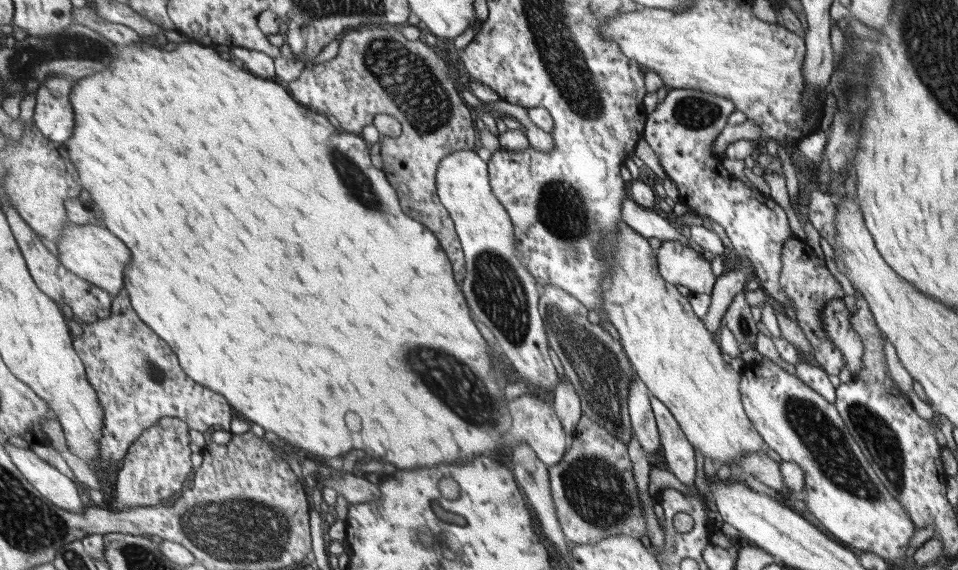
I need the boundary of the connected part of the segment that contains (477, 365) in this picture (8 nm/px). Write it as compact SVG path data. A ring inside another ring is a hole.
M144 39L144 40L143 40L143 41L140 41L140 42L138 42L138 43L136 43L136 44L133 44L133 45L119 45L119 44L116 44L116 46L117 46L117 49L118 49L118 50L119 50L119 57L118 57L118 58L117 58L117 59L116 59L116 60L115 60L115 61L114 61L114 62L113 62L113 63L112 63L112 64L111 64L111 65L110 65L110 66L107 66L107 67L106 67L106 68L103 68L103 69L102 69L102 70L99 70L99 71L98 71L98 72L97 72L97 73L96 73L96 74L89 74L89 75L88 75L88 76L83 76L83 77L82 77L82 78L79 78L79 77L78 77L78 79L77 79L77 82L76 82L76 83L75 83L75 86L73 86L73 91L72 91L72 93L70 93L70 97L68 97L68 98L71 98L71 100L72 100L72 104L73 104L73 109L74 109L74 110L75 110L75 116L76 116L76 127L75 127L75 132L73 132L73 136L71 136L71 139L70 139L70 140L67 140L67 142L66 142L66 145L67 145L67 148L68 148L68 154L69 154L69 155L70 155L70 160L72 160L72 162L73 162L73 163L74 163L74 164L73 164L73 165L74 165L74 166L75 166L75 170L76 170L76 172L77 172L77 173L78 173L78 174L79 174L79 177L80 177L80 178L81 178L81 182L80 182L80 184L81 184L81 185L82 185L82 186L83 186L83 190L87 190L87 191L88 191L88 192L89 192L89 193L90 193L90 194L91 194L91 197L92 197L92 198L93 198L93 209L94 209L94 212L95 212L95 217L96 217L96 218L97 218L97 219L98 219L98 220L99 220L99 221L102 221L102 222L103 222L103 223L104 223L104 227L106 227L106 228L107 228L107 229L108 229L108 230L109 230L109 231L110 231L110 232L113 232L113 233L115 233L115 235L116 235L116 236L117 236L117 237L120 237L120 240L123 240L123 241L124 241L124 242L125 242L125 244L126 244L126 245L127 245L127 247L128 247L128 248L129 248L129 249L130 249L130 250L131 250L131 252L132 252L132 254L133 254L133 260L131 260L131 262L128 262L128 266L127 266L127 267L125 267L125 289L126 289L126 291L128 291L128 295L129 295L129 297L130 297L130 298L131 298L131 305L132 305L132 308L135 308L135 312L136 312L136 314L138 314L138 316L139 316L139 317L140 317L140 319L142 319L142 320L143 320L143 321L144 321L144 324L147 324L147 325L148 325L148 326L149 326L149 327L150 327L150 328L151 328L151 329L152 329L152 330L153 330L153 331L154 331L154 332L155 332L155 333L156 333L156 334L157 334L157 335L158 335L158 336L159 336L159 337L160 337L160 338L162 338L162 339L163 339L163 340L164 340L164 341L166 341L166 342L167 342L167 344L168 344L168 345L170 345L170 346L171 346L171 348L172 348L172 349L173 349L173 350L174 350L174 351L175 351L175 352L176 352L176 354L177 354L177 355L176 355L176 356L177 356L177 357L178 357L178 360L179 360L179 365L180 365L180 366L182 366L182 370L183 370L183 372L184 372L184 373L186 373L186 374L187 374L187 376L188 376L188 377L190 377L190 378L191 378L191 379L192 379L192 380L195 380L195 381L198 381L198 382L199 382L199 383L200 383L200 384L202 384L202 385L204 385L204 386L205 386L205 387L206 387L206 388L210 388L210 389L212 389L212 390L213 390L213 391L214 391L214 392L218 392L218 393L220 393L220 394L221 394L221 395L222 395L222 396L225 396L225 399L226 399L226 400L227 400L227 401L228 401L228 404L229 404L229 405L231 405L231 406L232 406L232 408L235 408L235 409L236 409L236 410L238 410L238 412L240 412L240 414L242 414L242 416L244 416L244 418L247 418L247 419L246 419L246 420L247 420L247 421L248 421L248 422L250 422L250 423L256 423L256 424L259 424L259 425L260 425L260 426L262 426L262 428L263 428L263 429L264 429L264 431L266 431L266 432L267 432L267 431L268 431L268 432L273 432L273 433L274 433L274 434L276 434L276 435L278 435L278 438L280 438L280 439L282 439L282 440L284 440L284 441L286 441L286 442L287 442L287 443L288 443L288 444L291 444L291 445L295 445L295 446L297 446L297 447L298 447L298 448L300 448L300 450L304 450L304 452L310 452L310 454L314 454L314 456L320 456L320 458L323 458L323 459L324 459L324 458L325 458L325 459L328 459L328 460L331 460L331 461L333 461L333 462L335 462L335 458L336 458L336 457L337 457L337 456L340 456L340 454L346 454L346 452L350 452L350 450L352 450L352 448L358 448L358 449L360 449L360 450L366 450L366 452L368 452L368 456L366 456L366 457L367 457L367 458L371 458L371 459L373 459L373 460L378 460L378 462L388 462L388 464L393 464L393 465L394 465L394 466L395 466L395 468L397 468L397 469L400 469L400 470L404 470L404 469L406 469L406 470L412 470L412 468L416 468L416 466L426 466L426 464L428 464L428 468L430 468L430 466L436 466L436 467L438 467L438 466L439 466L439 465L442 465L442 464L444 464L444 466L448 466L448 464L450 464L450 465L454 465L454 464L456 464L456 462L466 462L466 460L472 460L472 459L473 459L473 458L477 458L477 456L479 456L479 455L480 455L480 454L484 454L484 455L488 455L488 456L490 456L490 457L494 457L494 458L499 458L499 456L498 456L498 454L500 454L500 452L502 452L502 450L504 450L504 447L505 447L505 445L504 445L504 442L503 442L503 441L502 441L502 436L504 436L504 435L505 435L505 434L506 434L506 433L508 433L508 431L510 431L510 429L512 429L512 425L513 425L513 416L512 416L512 412L511 412L511 410L510 410L510 409L509 409L509 406L508 406L508 402L506 402L506 398L504 398L504 392L502 392L502 384L500 384L500 374L498 374L498 370L496 370L496 354L494 354L494 352L492 352L492 350L490 350L490 346L488 346L488 342L486 342L486 340L484 340L484 338L482 338L482 334L480 334L480 330L478 330L478 328L476 328L476 324L474 324L474 320L472 320L472 314L470 314L470 308L468 308L468 304L466 304L466 298L464 298L464 296L462 296L462 290L460 290L460 286L458 286L458 284L456 284L456 280L454 280L454 274L455 274L455 272L454 272L454 271L453 271L453 264L452 264L452 263L451 263L451 260L450 260L450 259L449 259L449 256L448 256L448 255L447 255L447 252L446 252L446 251L445 251L445 250L444 250L444 248L442 248L442 247L441 247L441 244L440 244L440 240L439 240L439 238L438 238L438 237L437 237L437 236L436 236L436 235L435 235L435 234L434 234L434 233L433 233L433 232L432 232L432 231L431 231L431 229L428 229L428 228L427 228L427 227L426 227L426 226L425 226L425 225L423 225L423 224L422 224L422 223L421 223L421 222L420 222L420 221L417 221L417 220L416 220L416 219L414 219L414 218L412 218L412 217L411 217L411 216L408 216L408 215L407 215L407 213L405 213L405 212L404 212L404 211L403 211L403 207L402 207L402 204L400 204L400 200L399 200L399 193L398 193L398 189L397 189L397 188L394 188L394 187L393 187L393 183L392 183L392 181L390 181L390 180L388 180L388 176L387 176L387 173L385 173L385 172L384 172L384 171L383 171L383 170L378 170L378 168L374 168L374 166L372 166L372 164L370 164L370 152L368 152L368 144L366 144L366 141L365 141L365 140L364 140L364 139L363 139L363 137L362 137L362 136L361 136L361 135L360 135L360 134L357 134L357 135L356 135L356 136L352 136L352 134L348 134L348 131L344 131L344 132L338 132L338 134L336 134L336 128L334 128L334 126L332 126L332 124L330 124L330 122L328 122L328 120L326 120L326 118L324 118L324 116L320 116L320 114L314 114L314 112L310 112L310 110L306 110L306 108L304 108L304 106L300 106L300 103L299 103L299 101L296 101L296 100L292 100L292 98L293 98L293 97L292 97L292 96L291 96L291 94L290 94L290 93L289 93L289 92L288 92L288 91L289 91L289 90L286 90L286 88L285 88L285 87L284 87L284 88L282 88L282 86L280 86L280 84L279 84L279 83L277 83L277 82L270 82L270 79L264 79L264 78L263 78L263 77L260 77L260 78L256 78L256 75L255 75L255 74L254 74L254 73L252 73L252 72L250 72L250 71L248 71L248 70L246 70L246 69L245 69L245 68L243 68L243 69L240 69L240 68L239 68L239 67L238 67L238 66L237 66L237 65L235 65L235 64L234 64L234 63L233 63L233 62L232 62L232 61L231 61L231 60L224 60L224 59L222 59L222 58L221 58L221 57L220 57L220 56L218 56L218 54L216 54L216 52L214 52L214 50L212 50L212 46L210 46L210 47L208 47L208 46L204 46L204 45L202 45L202 44L200 44L200 43L198 43L198 42L196 42L196 41L193 41L193 40L189 40L189 41L188 41L188 42L184 42L184 43L180 43L180 44L178 44L178 47L177 47L177 48L176 48L176 49L175 49L175 50L172 50L172 51L165 51L165 50L162 50L162 49L161 49L161 48L159 48L159 47L158 47L158 46L155 46L155 45L153 45L153 44L151 44L151 43L150 43L150 42L148 42L148 41L147 41L147 40L146 40L146 39ZM438 350L442 350L442 370L440 370L440 380L438 380L438 382L440 382L440 384L426 384L426 382L428 382L428 378L424 378L424 380L422 380L422 378L420 378L420 376L426 376L426 368L430 368L430 372L436 372L436 368L438 368L438 364L436 364L436 362L438 362ZM348 420L350 420L350 424L352 424L352 422L356 422L356 424L358 424L358 422L360 422L360 424L362 424L362 426L360 426L360 430L358 430L358 432L352 432L352 430L350 430L350 426L348 426Z

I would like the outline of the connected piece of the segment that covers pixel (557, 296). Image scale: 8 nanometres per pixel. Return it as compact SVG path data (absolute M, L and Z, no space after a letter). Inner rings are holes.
M551 284L544 287L544 294L540 296L540 314L544 320L544 330L548 334L548 342L550 342L552 350L556 352L562 367L564 367L565 376L572 381L579 394L583 408L582 413L602 426L602 430L608 430L612 438L618 438L628 444L632 436L628 408L629 386L635 377L635 372L625 356L620 341L615 341L600 325L591 324L588 320L588 312L588 308L570 296L569 292L562 290L562 287Z

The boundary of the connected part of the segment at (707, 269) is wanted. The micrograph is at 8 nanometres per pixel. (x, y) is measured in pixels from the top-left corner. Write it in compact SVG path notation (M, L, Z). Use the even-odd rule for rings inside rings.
M663 241L657 249L658 270L661 277L670 284L686 286L692 294L704 293L712 295L717 276L712 273L711 262L700 257L692 248L687 248L679 241Z

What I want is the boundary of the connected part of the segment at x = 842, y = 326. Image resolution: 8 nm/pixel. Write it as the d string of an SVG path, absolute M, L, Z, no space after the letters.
M840 298L830 300L822 310L822 323L828 341L844 355L848 370L855 375L864 368L864 343L852 329L849 316L846 304Z

